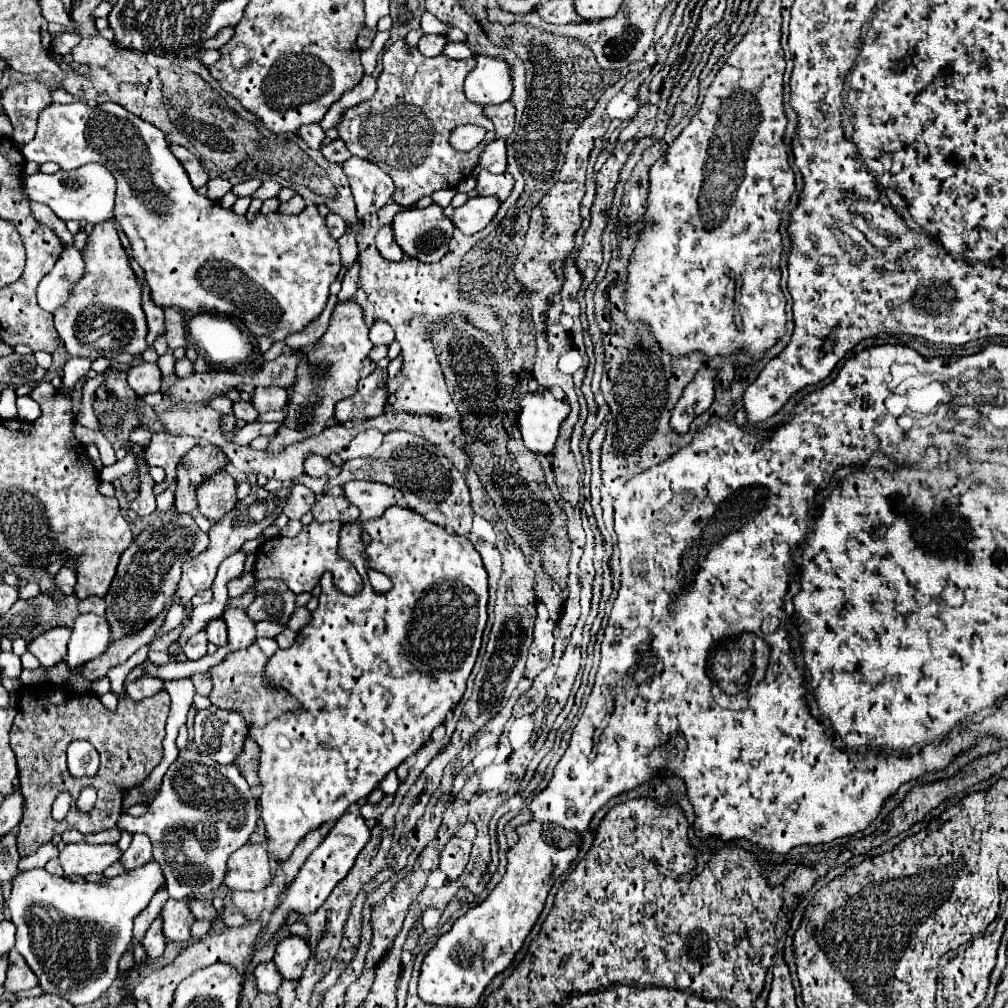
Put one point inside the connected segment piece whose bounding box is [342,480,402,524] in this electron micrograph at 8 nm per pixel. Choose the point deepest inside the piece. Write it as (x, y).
(372, 498)

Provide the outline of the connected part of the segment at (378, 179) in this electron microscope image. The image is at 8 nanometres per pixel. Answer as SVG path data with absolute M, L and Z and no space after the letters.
M352 156L342 164L342 170L350 182L352 196L356 200L358 218L374 214L382 206L392 202L394 182L374 162Z

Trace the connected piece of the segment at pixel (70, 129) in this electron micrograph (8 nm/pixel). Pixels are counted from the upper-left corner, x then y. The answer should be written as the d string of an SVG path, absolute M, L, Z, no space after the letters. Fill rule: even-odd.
M84 102L50 104L38 116L36 138L22 146L24 158L44 164L56 162L62 170L74 170L86 162L104 164L118 180L114 220L120 224L132 244L134 260L144 270L144 280L150 286L150 298L158 308L180 308L198 312L226 312L240 316L254 336L272 336L284 340L286 334L304 330L326 306L328 288L336 280L342 264L338 242L328 234L326 220L318 214L316 204L308 204L300 214L268 214L248 224L244 216L234 214L200 196L180 162L168 148L164 132L148 124L120 104L88 106Z

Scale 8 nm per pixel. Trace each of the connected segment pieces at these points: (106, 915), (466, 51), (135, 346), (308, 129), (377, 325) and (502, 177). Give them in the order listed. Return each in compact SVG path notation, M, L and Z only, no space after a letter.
M154 860L116 878L104 878L98 884L78 884L62 876L52 876L44 868L20 872L12 880L12 894L8 900L10 920L16 924L16 950L38 976L40 988L46 994L60 994L60 998L72 1002L74 1006L94 1002L116 980L118 962L132 940L132 920L148 906L150 898L160 886L164 886L164 874Z
M450 42L450 44L446 44L442 54L448 56L448 58L454 58L454 60L466 60L466 58L474 56L472 50L464 42Z
M114 220L100 222L94 226L92 234L88 236L86 246L82 248L82 258L86 262L84 278L74 286L72 298L54 312L54 326L60 334L60 340L66 346L66 350L72 356L88 356L88 352L92 352L88 348L90 322L106 322L100 328L90 328L90 332L96 336L108 334L116 344L114 350L98 350L102 356L108 352L110 354L126 352L132 356L142 354L148 348L148 342L146 342L148 326L146 326L146 316L144 316L144 310L140 304L142 290L130 268L128 256L120 244Z
M308 124L308 126L300 126L298 136L302 136L302 140L304 140L310 148L320 150L320 144L322 144L322 140L324 140L324 130L320 128L320 124Z
M374 322L374 326L370 328L370 340L374 346L390 346L394 342L394 334L392 328L386 322Z
M480 170L480 174L476 176L476 192L480 196L496 196L500 202L504 202L510 194L514 186L514 180L510 174L488 174L488 170Z

